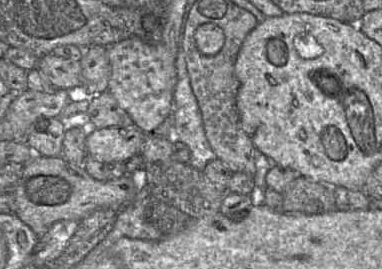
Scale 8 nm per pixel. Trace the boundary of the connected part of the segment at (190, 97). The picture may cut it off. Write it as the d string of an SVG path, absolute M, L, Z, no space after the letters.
M182 49L176 55L176 69L173 139L184 143L189 148L188 164L197 170L204 171L205 166L217 158L205 135L201 111L191 87Z

